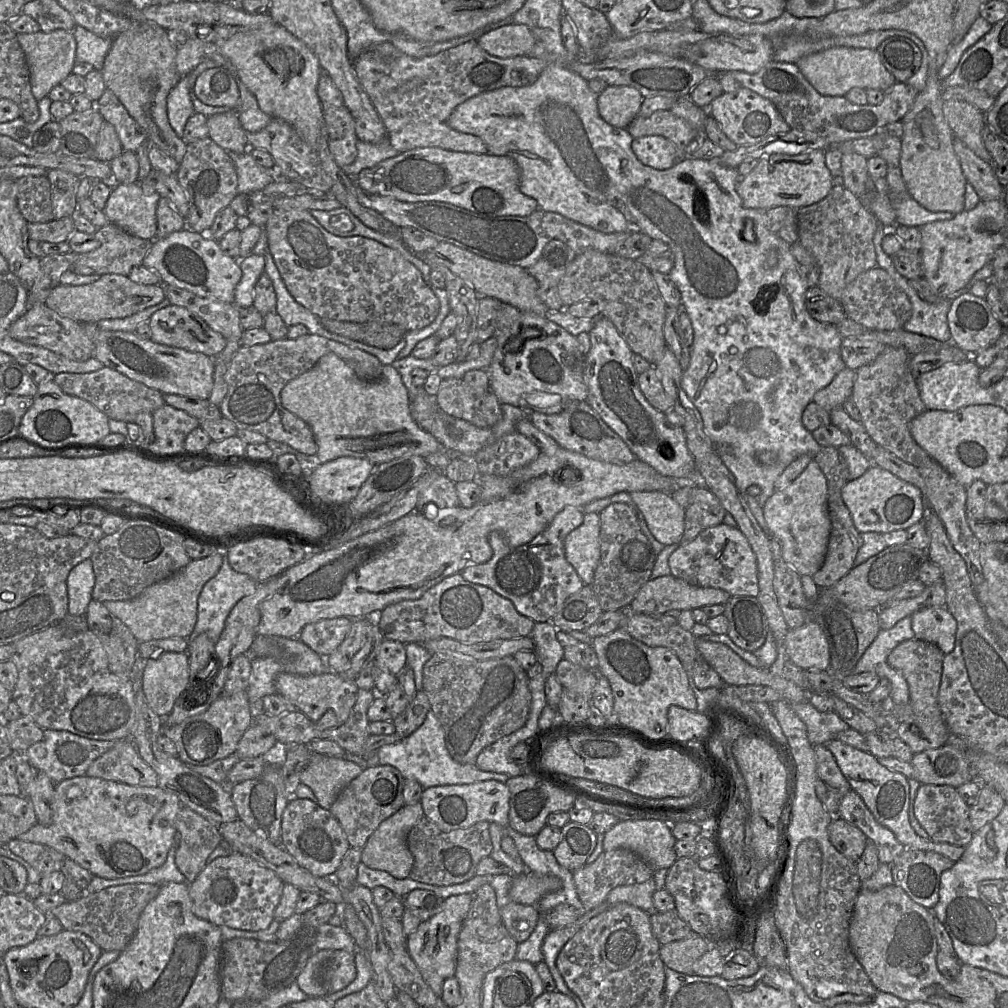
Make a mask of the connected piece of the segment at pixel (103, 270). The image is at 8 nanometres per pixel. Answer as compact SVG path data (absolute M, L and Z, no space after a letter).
M112 223L98 228L94 236L100 243L100 246L87 253L78 253L77 261L70 268L76 274L122 274L128 276L133 267L142 264L143 259L151 249L155 240L139 238Z

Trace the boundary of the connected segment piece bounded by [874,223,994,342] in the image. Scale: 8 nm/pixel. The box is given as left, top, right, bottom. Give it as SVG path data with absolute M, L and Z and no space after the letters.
M879 223L879 227L876 230L876 233L874 235L874 246L875 246L875 252L876 252L876 260L877 260L877 266L884 269L890 275L890 277L895 281L897 286L901 290L903 290L904 293L907 295L907 297L912 305L912 315L911 315L910 319L904 324L903 328L908 332L913 332L913 333L917 333L917 334L920 334L923 336L931 337L931 338L934 338L934 339L942 341L942 342L952 341L952 336L951 336L951 333L950 333L950 330L948 327L947 316L948 316L949 310L951 308L953 299L965 292L968 292L970 290L970 287L975 282L980 281L980 280L985 280L985 281L991 280L993 277L993 274L994 274L994 270L993 270L994 267L992 265L992 262L987 263L980 270L978 270L974 274L974 276L972 277L972 279L970 280L970 282L968 283L968 285L965 288L949 295L946 298L942 298L941 300L939 300L938 302L936 302L934 304L931 304L931 303L928 303L928 302L922 300L918 296L917 292L908 283L908 280L906 278L904 278L896 270L896 268L893 264L893 261L891 259L891 256L884 252L884 250L882 248L882 241L887 232L888 232L888 229Z

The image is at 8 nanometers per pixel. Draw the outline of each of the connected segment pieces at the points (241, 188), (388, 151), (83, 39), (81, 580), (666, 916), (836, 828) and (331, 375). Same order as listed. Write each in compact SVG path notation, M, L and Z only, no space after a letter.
M228 151L228 156L234 163L237 172L238 194L262 191L265 186L275 181L275 170L257 164L249 151L242 154Z
M387 138L379 143L367 143L357 139L357 157L352 164L342 166L343 172L355 177L363 169L371 168L379 162L397 156L400 152L396 150Z
M79 25L74 26L72 33L76 40L76 62L87 62L101 70L113 39L97 36Z
M88 559L71 569L66 580L68 595L68 615L84 616L92 599L95 574Z
M677 910L655 912L650 915L654 936L661 945L686 938L692 934L692 929L677 913Z
M834 816L828 825L828 836L832 845L853 862L858 861L868 842L859 828L839 816Z
M328 353L322 356L310 370L288 382L281 391L280 399L285 409L309 425L317 445L316 462L320 464L339 457L363 458L376 466L409 455L426 458L436 454L445 456L448 460L461 456L457 452L444 449L433 435L415 422L410 413L408 391L400 374L391 365L383 365L379 378L366 381L358 377L354 370L336 354Z

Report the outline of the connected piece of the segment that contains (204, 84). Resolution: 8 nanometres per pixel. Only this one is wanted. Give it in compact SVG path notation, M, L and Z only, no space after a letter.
M223 66L208 68L196 78L193 93L202 103L236 109L239 88L231 72Z

